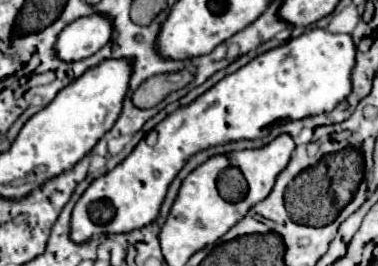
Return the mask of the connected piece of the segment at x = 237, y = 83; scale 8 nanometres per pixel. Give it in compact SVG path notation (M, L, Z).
M313 28L253 58L237 72L219 80L195 102L177 108L159 122L165 124L165 132L159 132L155 146L139 142L121 164L93 180L73 208L71 240L85 244L93 234L125 234L155 222L169 184L189 156L237 140L265 138L275 120L279 122L285 116L301 120L331 112L351 92L353 66L355 44L351 36L331 34L321 28Z

